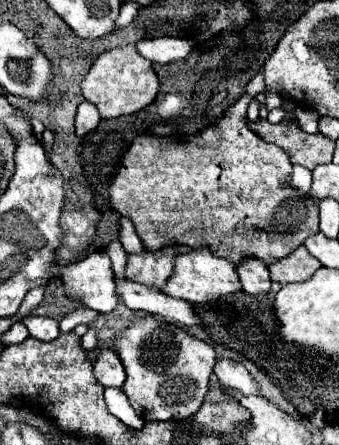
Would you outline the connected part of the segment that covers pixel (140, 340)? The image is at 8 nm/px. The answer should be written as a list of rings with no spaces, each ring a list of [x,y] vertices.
[[[143,316],[117,334],[115,352],[127,374],[123,392],[143,420],[181,420],[201,408],[215,364],[215,350],[205,340],[169,322]]]

